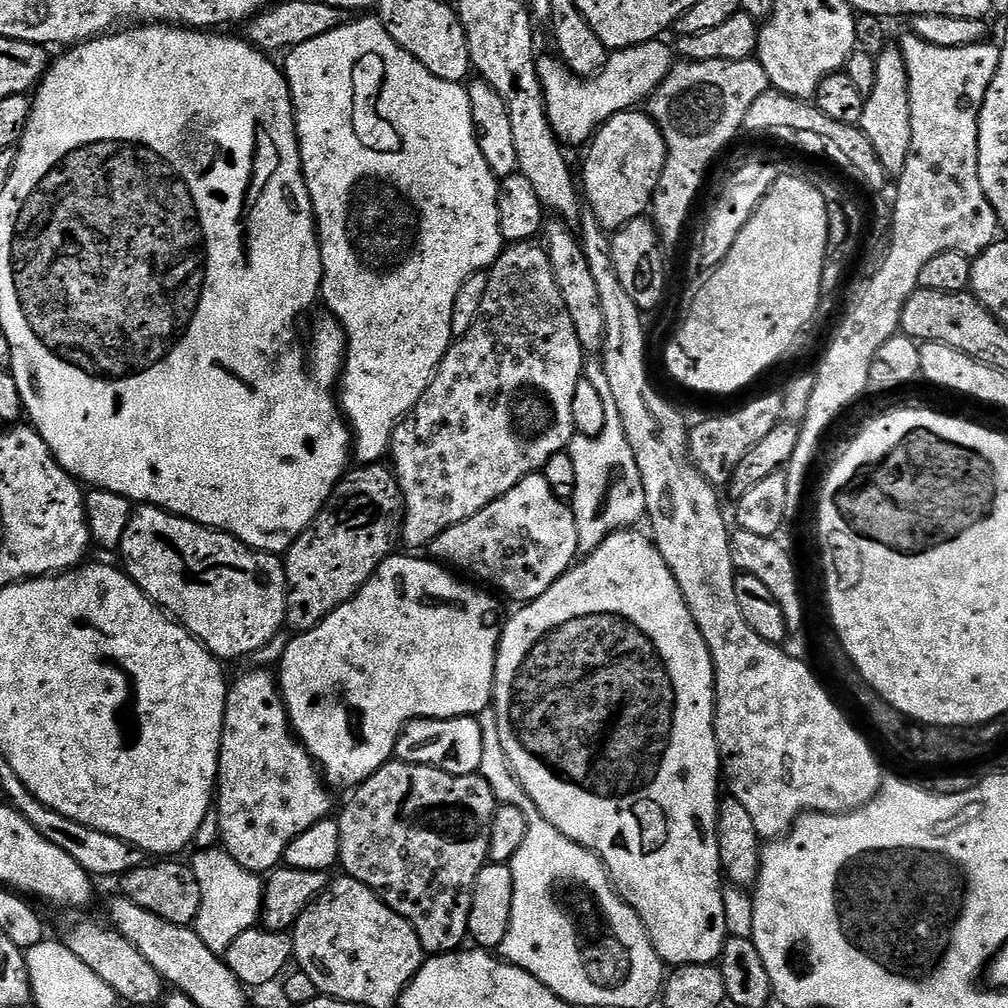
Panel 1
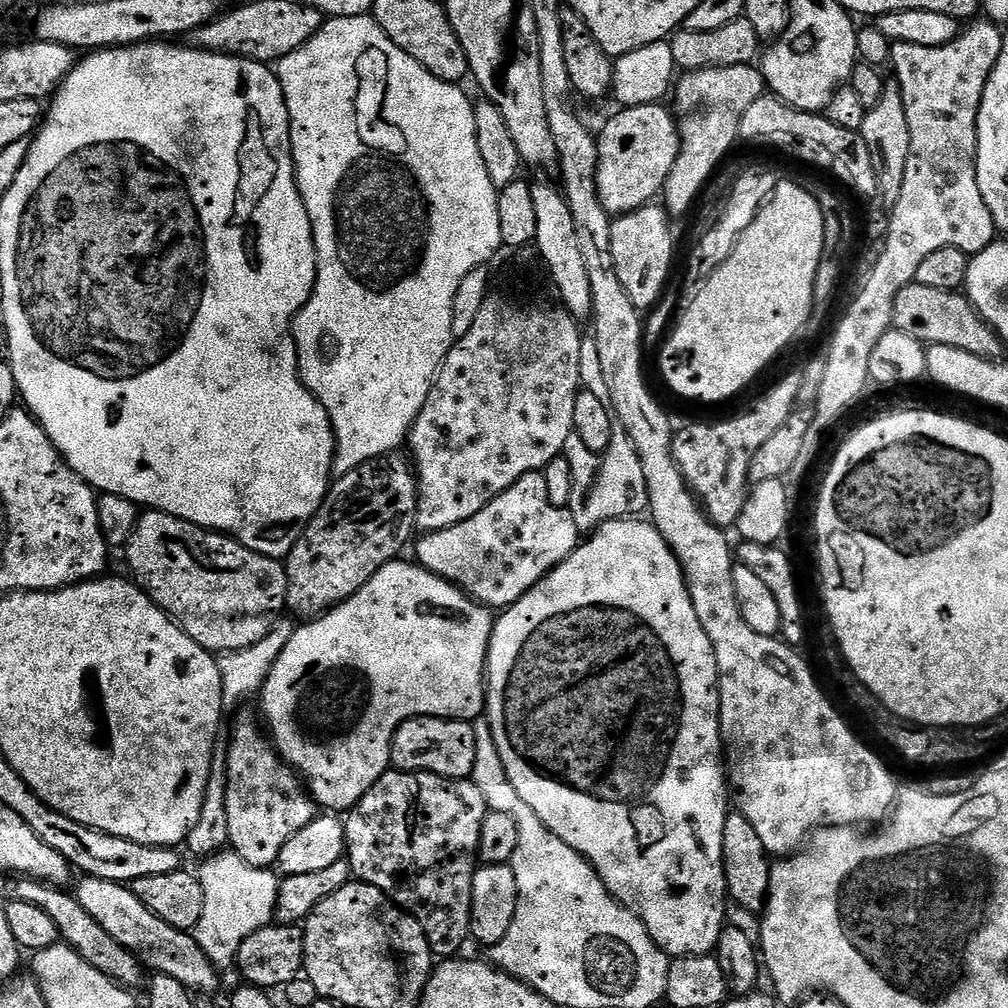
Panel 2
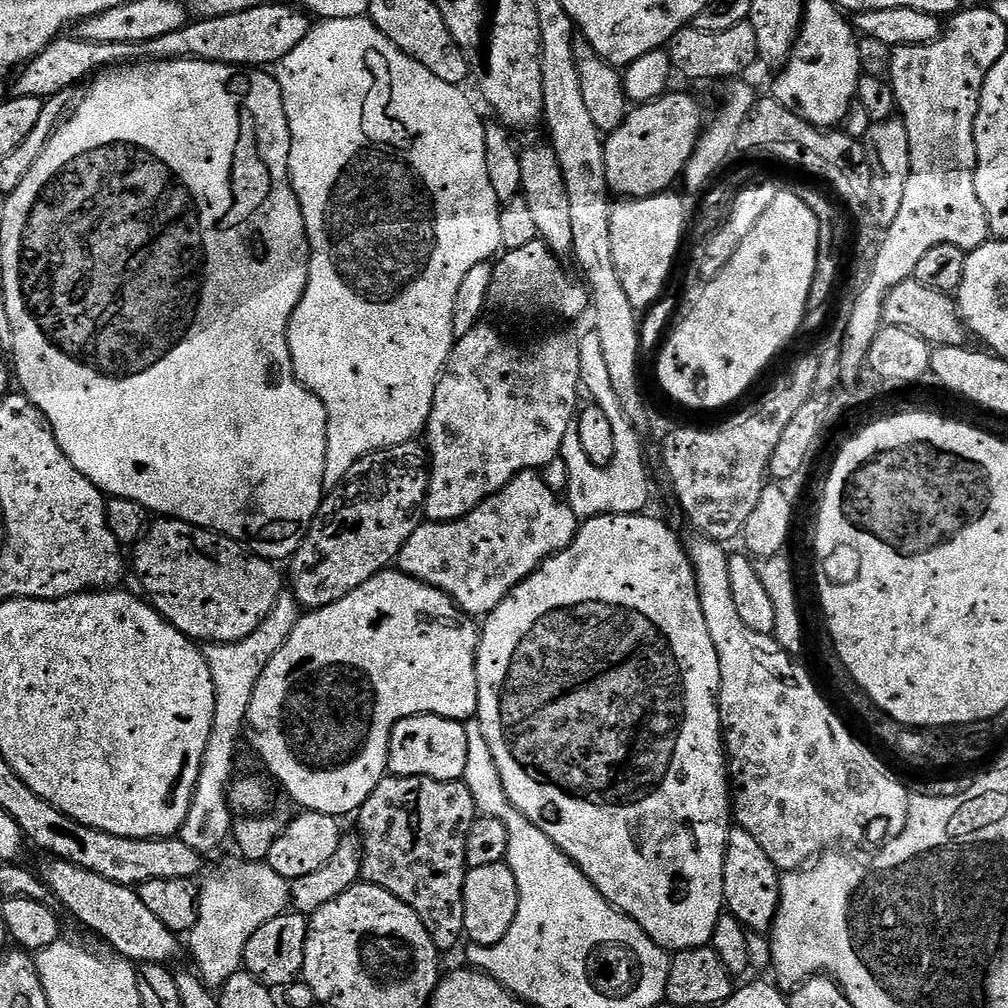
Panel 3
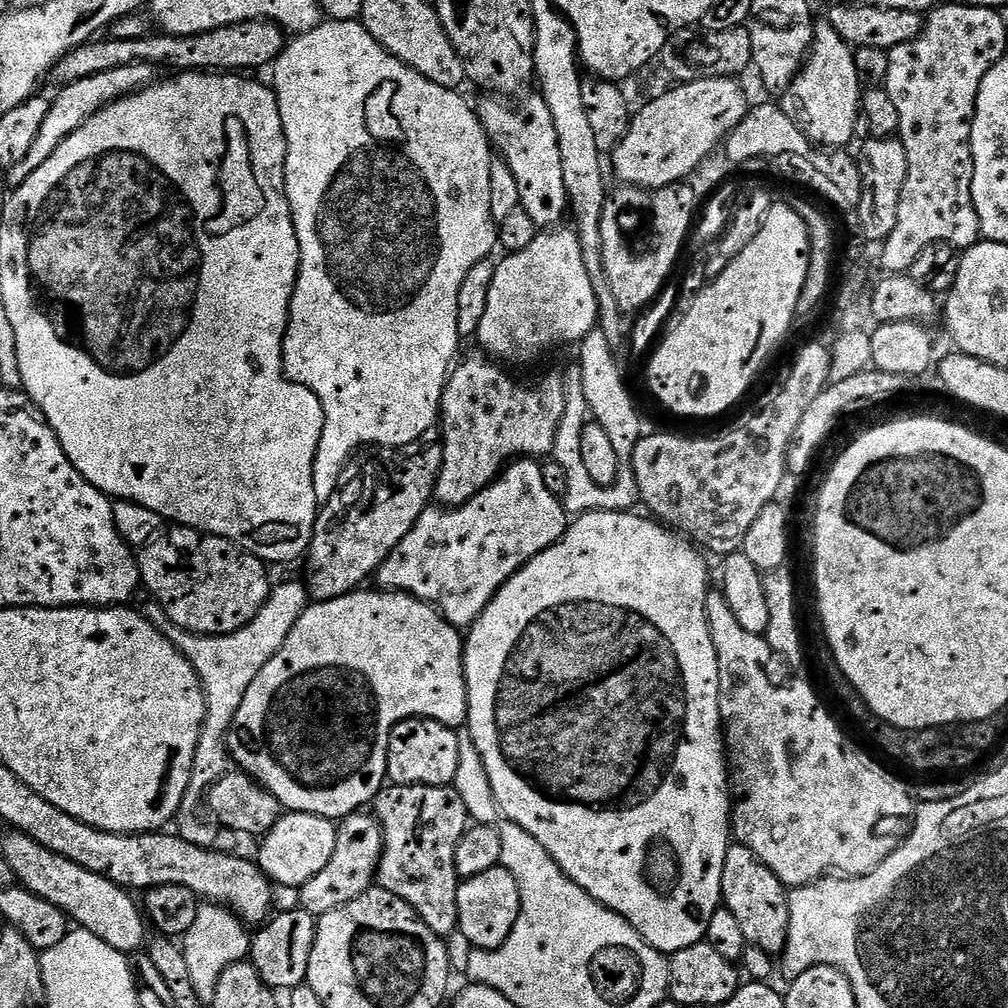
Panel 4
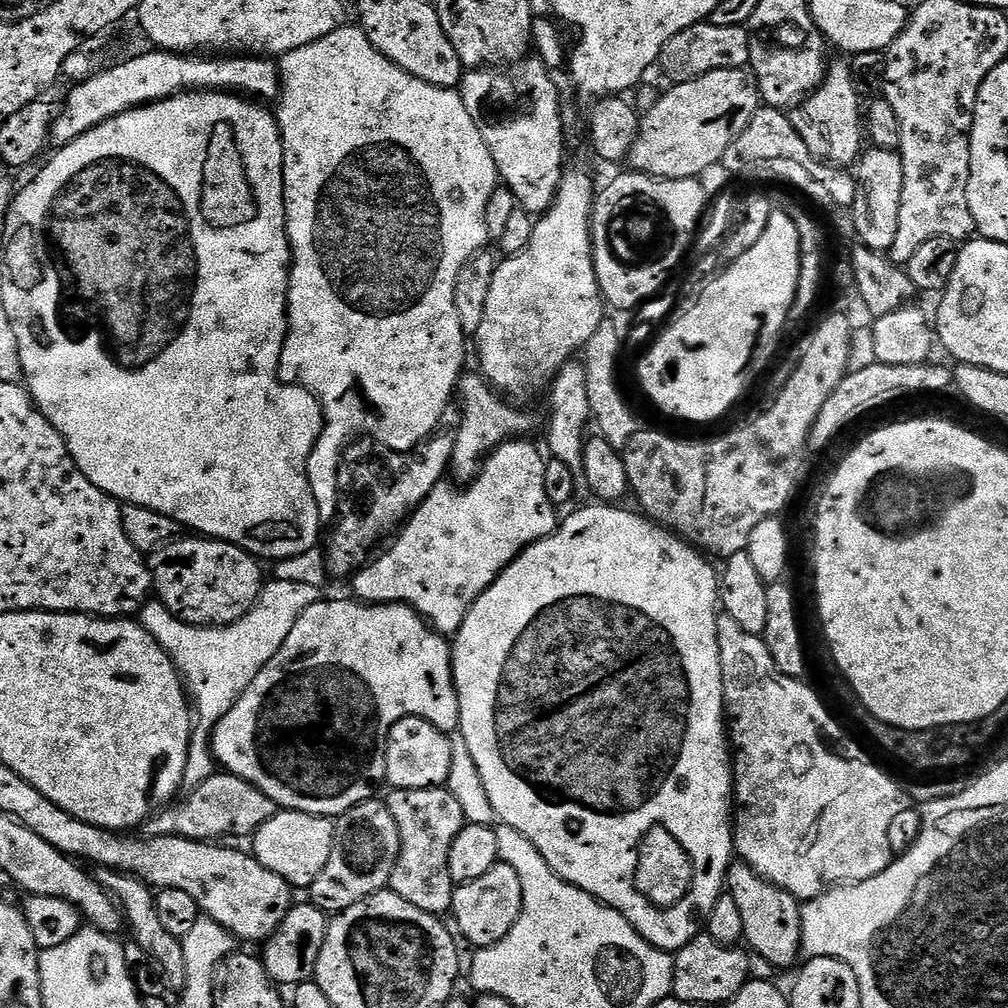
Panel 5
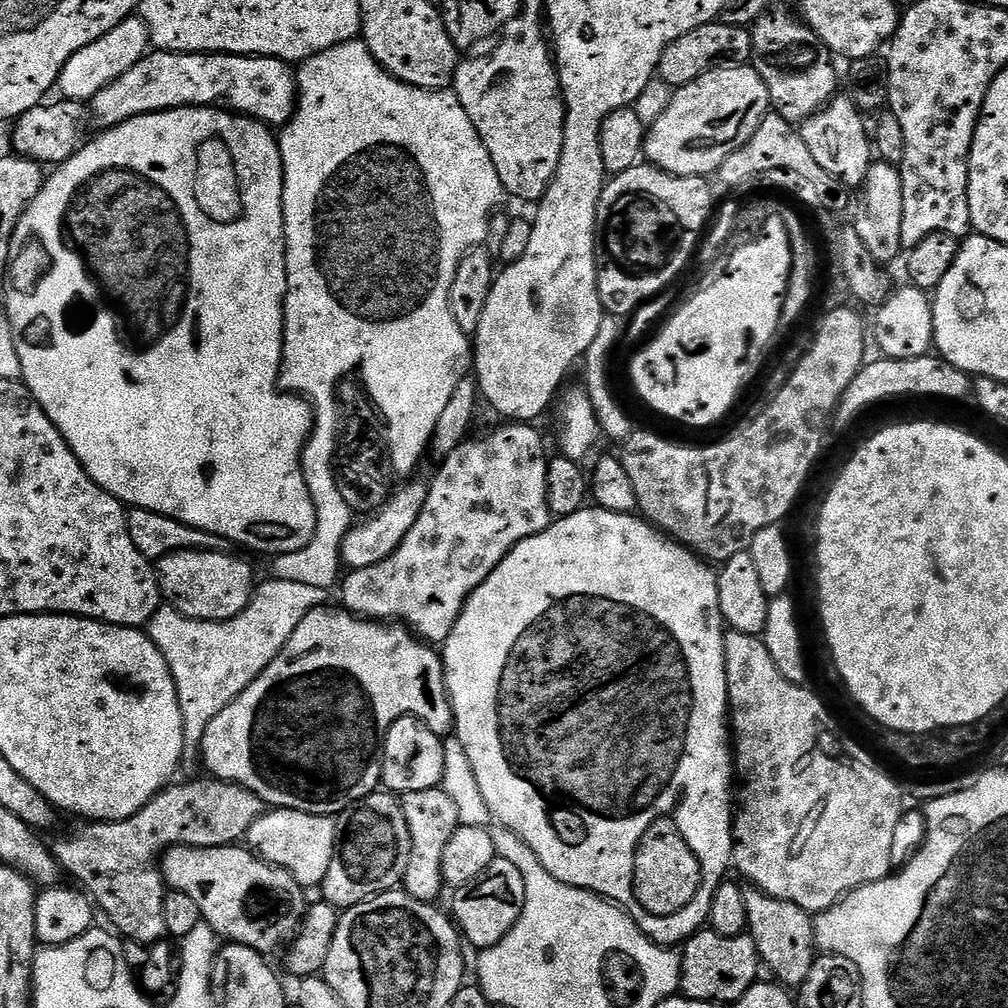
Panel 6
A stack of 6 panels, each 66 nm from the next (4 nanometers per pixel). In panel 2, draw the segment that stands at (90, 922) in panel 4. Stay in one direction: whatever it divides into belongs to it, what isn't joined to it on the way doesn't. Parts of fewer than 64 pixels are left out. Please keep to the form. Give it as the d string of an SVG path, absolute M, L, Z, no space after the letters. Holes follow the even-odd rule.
M84 876L78 880L75 881L74 895L82 910L86 910L86 914L90 914L90 918L94 918L94 922L98 922L98 926L102 926L102 930L114 938L114 942L126 946L128 952L133 952L145 969L178 978L178 982L182 982L182 986L186 986L193 994L212 994L219 986L220 980L216 977L219 976L218 970L210 958L206 958L192 932L178 930L170 926L170 922L162 922L158 914L150 914L150 910L138 902L131 887L93 876Z

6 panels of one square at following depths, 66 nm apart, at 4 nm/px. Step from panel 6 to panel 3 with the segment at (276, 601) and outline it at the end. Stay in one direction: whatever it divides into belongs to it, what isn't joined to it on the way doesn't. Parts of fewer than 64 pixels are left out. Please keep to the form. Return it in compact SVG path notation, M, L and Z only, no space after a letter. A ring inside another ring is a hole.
M282 594L270 610L270 614L246 638L233 644L212 644L207 649L208 665L216 687L216 709L214 710L214 726L210 730L210 742L206 746L204 765L200 771L200 780L196 784L196 793L192 799L192 809L186 822L180 827L178 839L186 842L190 850L201 854L216 852L224 843L234 836L234 813L228 801L228 790L236 772L236 739L246 728L250 698L254 698L254 686L258 686L258 678L262 678L262 670L282 650L286 638L290 638L290 630L300 620L302 609L291 594Z

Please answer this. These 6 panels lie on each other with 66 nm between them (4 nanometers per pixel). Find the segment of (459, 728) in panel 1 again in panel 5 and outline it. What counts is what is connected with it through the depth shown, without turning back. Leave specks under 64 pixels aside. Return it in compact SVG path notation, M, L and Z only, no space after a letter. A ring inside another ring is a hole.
M407 716L393 726L386 742L384 779L392 788L422 790L447 785L452 742L449 733L435 728L420 716Z

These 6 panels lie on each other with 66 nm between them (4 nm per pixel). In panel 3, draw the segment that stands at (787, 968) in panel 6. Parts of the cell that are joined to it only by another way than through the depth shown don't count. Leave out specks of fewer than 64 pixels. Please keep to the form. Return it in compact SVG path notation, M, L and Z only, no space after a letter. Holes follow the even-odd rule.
M739 826L729 827L728 845L724 855L724 882L722 899L724 907L750 932L771 933L772 924L780 905L781 869L770 862L770 854L758 846L758 841Z

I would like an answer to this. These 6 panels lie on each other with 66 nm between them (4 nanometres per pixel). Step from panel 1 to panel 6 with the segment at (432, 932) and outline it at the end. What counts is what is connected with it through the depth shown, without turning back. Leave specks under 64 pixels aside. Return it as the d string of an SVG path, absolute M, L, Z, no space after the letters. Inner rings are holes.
M443 787L406 792L399 797L399 801L402 814L406 814L406 826L410 826L410 860L402 881L403 891L415 900L435 901L435 896L446 888L442 874L442 854L446 854L450 838L454 838L461 826L458 806L454 806L450 794L446 794Z

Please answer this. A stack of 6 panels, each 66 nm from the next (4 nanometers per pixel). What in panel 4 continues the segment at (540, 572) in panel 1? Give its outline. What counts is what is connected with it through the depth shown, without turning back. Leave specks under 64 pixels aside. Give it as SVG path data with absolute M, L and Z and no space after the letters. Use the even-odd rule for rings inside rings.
M517 458L505 467L495 482L482 489L477 496L470 498L460 508L429 506L414 522L410 534L398 542L398 546L382 562L374 580L381 589L394 592L408 592L411 596L432 604L445 620L454 627L467 630L486 610L486 606L498 594L498 590L526 562L530 562L542 550L554 546L564 536L570 523L569 513L565 512L561 497L546 490L542 478L542 467L535 459Z

